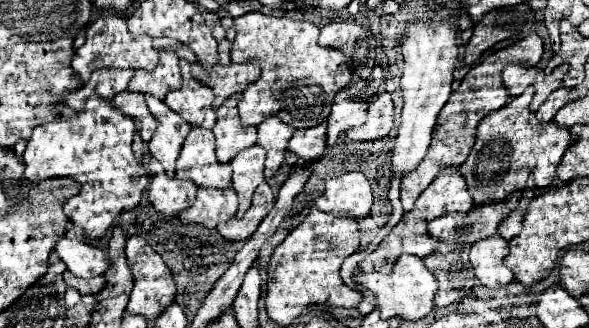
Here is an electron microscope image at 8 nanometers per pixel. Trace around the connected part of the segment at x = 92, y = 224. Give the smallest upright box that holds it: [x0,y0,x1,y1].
[23,95,149,239]

